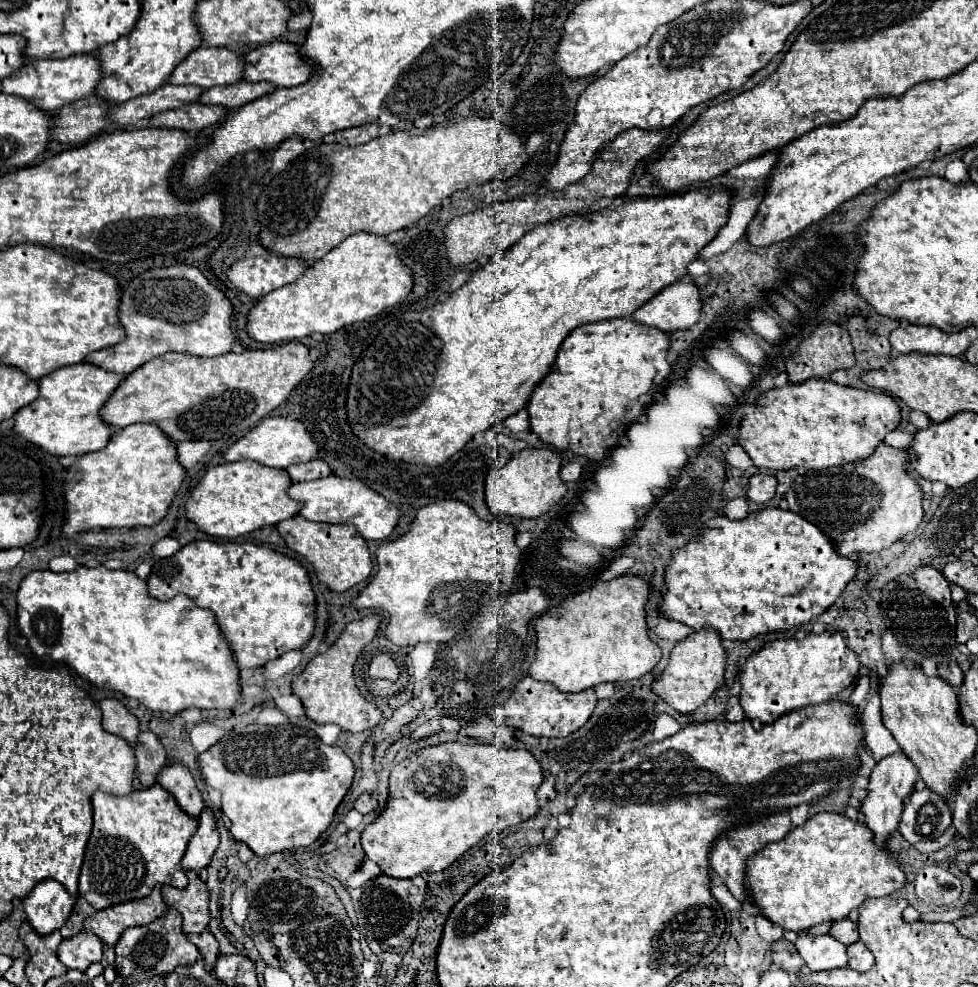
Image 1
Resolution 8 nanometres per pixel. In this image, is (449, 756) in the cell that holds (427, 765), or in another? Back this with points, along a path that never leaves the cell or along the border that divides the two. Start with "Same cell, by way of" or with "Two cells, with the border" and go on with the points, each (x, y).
Same cell, by way of (435, 756)

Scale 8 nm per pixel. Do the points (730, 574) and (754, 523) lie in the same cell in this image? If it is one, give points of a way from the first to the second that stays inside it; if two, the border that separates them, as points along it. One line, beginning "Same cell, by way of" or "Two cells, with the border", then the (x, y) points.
Same cell, by way of (742, 579), (753, 564)

